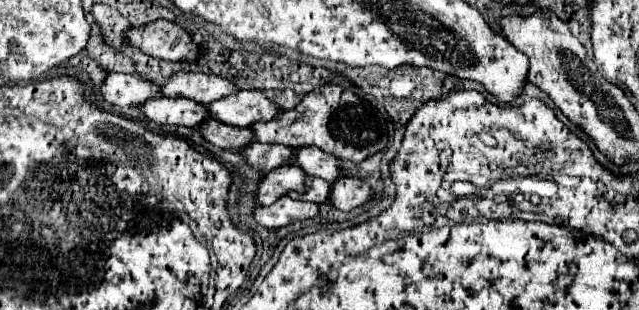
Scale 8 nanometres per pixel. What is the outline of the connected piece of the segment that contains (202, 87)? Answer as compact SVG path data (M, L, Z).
M176 71L168 77L168 83L162 85L162 93L168 97L188 97L198 103L212 103L220 97L226 97L236 91L236 85L230 79L222 79L212 73L194 73L194 71Z

